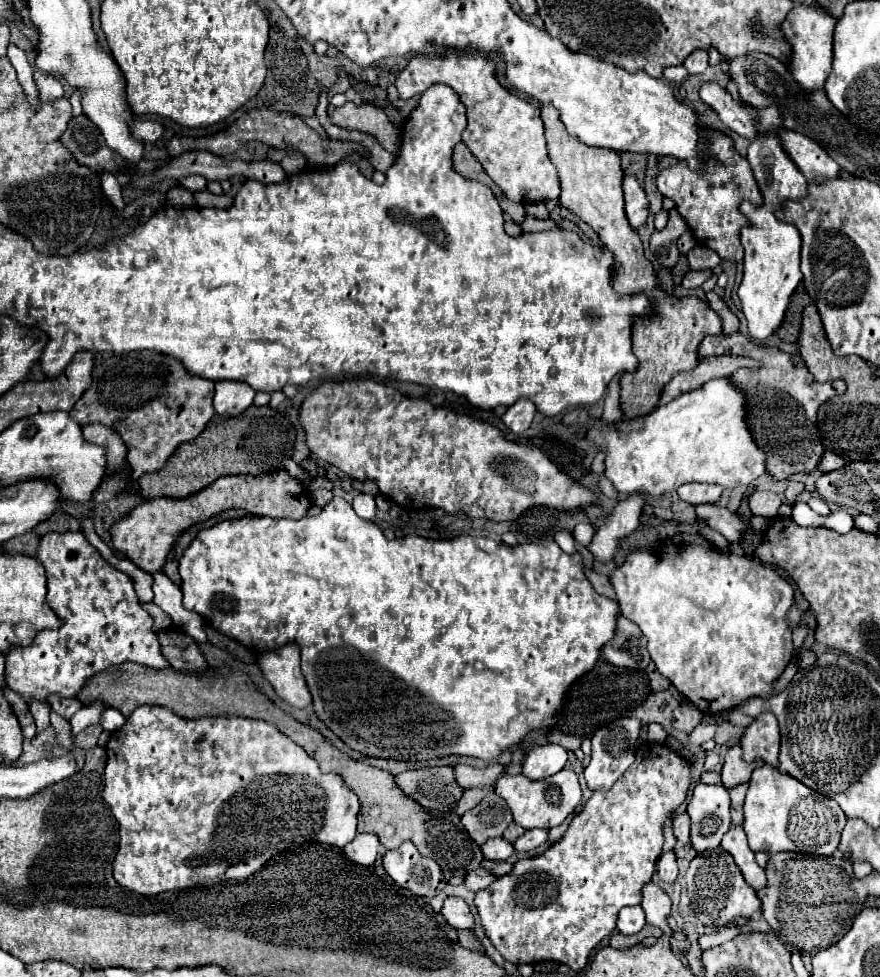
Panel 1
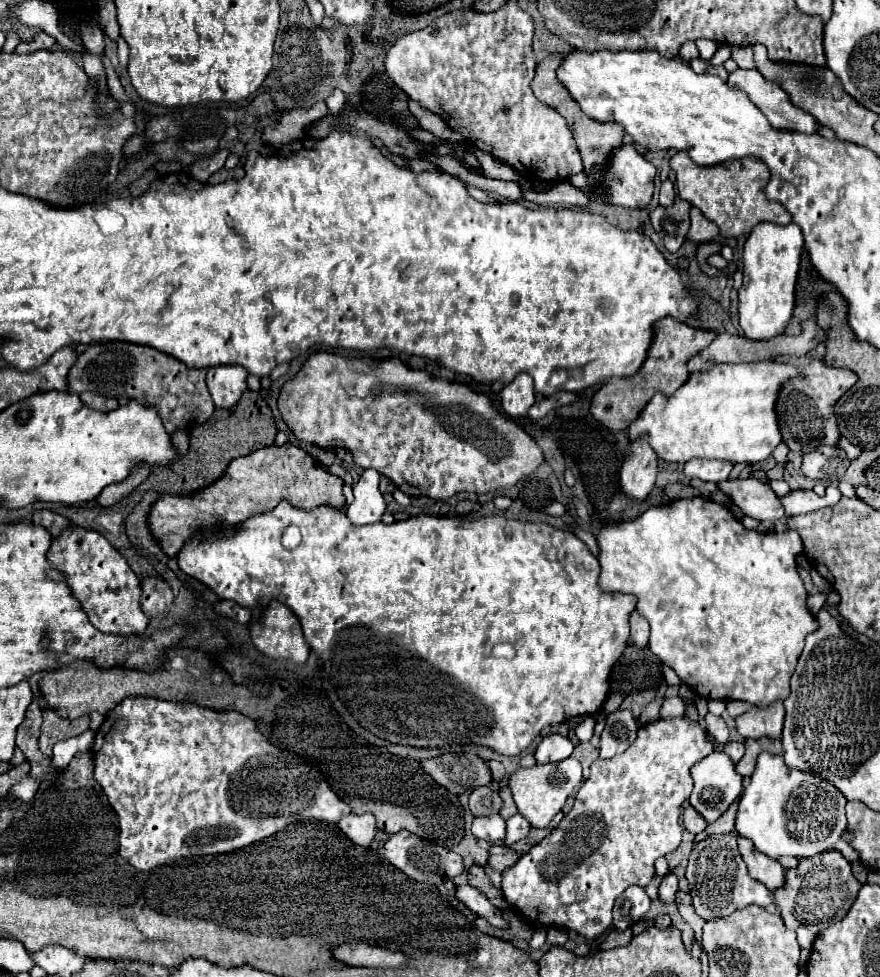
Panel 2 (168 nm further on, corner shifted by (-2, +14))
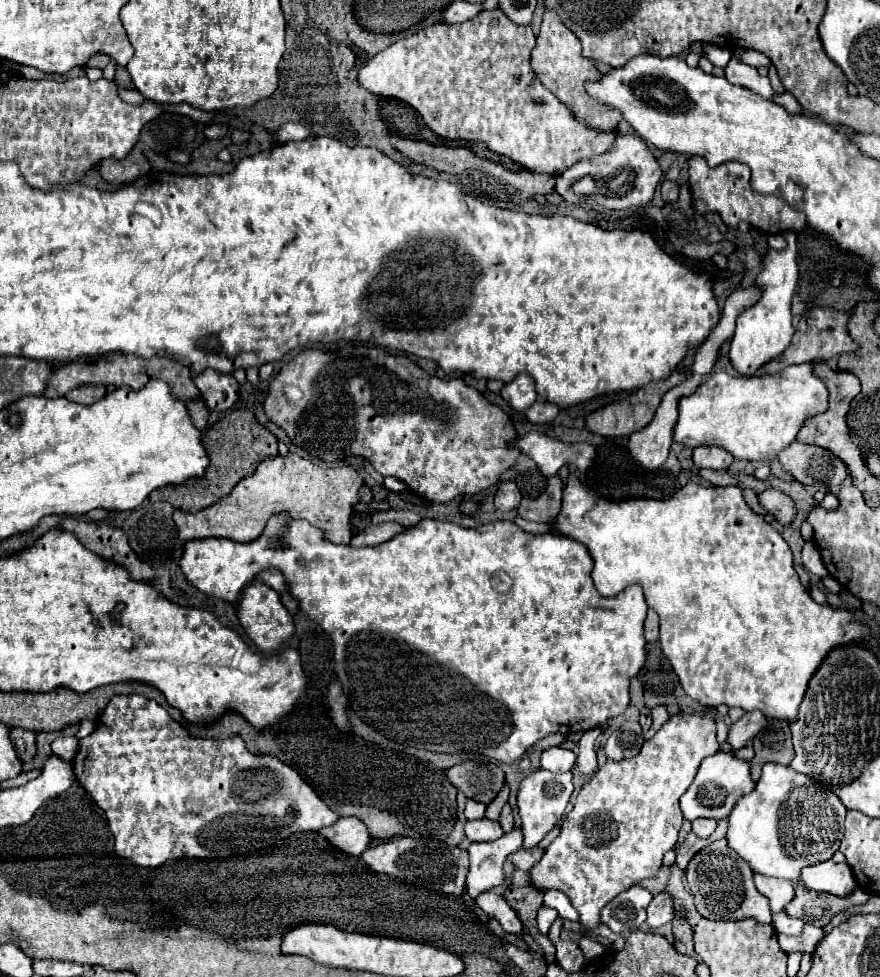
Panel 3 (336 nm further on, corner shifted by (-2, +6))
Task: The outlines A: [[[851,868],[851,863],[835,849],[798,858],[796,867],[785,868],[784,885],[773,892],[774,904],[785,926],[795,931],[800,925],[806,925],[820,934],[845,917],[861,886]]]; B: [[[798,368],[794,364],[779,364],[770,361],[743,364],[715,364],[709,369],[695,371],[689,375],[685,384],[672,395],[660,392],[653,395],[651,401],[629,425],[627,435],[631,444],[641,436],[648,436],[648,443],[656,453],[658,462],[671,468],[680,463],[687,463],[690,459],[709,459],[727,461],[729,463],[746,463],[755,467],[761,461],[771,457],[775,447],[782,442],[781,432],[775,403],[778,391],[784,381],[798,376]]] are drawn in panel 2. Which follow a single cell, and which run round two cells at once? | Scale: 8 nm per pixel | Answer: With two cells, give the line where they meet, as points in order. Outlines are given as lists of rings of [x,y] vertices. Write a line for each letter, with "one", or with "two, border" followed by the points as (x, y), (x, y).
A: one
B: one

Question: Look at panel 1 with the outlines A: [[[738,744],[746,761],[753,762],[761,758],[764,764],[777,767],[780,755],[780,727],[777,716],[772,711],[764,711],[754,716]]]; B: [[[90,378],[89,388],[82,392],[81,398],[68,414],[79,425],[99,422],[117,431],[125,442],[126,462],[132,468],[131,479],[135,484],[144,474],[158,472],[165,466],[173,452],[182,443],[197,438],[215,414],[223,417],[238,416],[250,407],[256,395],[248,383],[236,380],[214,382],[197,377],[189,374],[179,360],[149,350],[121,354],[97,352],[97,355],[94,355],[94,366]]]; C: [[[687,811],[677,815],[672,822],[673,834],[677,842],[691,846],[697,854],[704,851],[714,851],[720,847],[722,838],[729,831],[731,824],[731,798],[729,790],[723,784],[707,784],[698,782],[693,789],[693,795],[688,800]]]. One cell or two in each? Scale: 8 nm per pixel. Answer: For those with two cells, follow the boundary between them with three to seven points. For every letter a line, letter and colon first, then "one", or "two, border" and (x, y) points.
A: one
B: two, border (215, 382), (212, 406), (216, 413)
C: two, border (686, 811), (689, 817), (691, 846)

